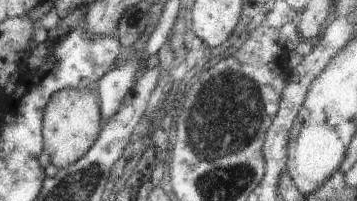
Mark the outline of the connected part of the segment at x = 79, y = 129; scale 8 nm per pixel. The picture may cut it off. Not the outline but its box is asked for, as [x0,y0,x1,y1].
[43,91,101,169]

